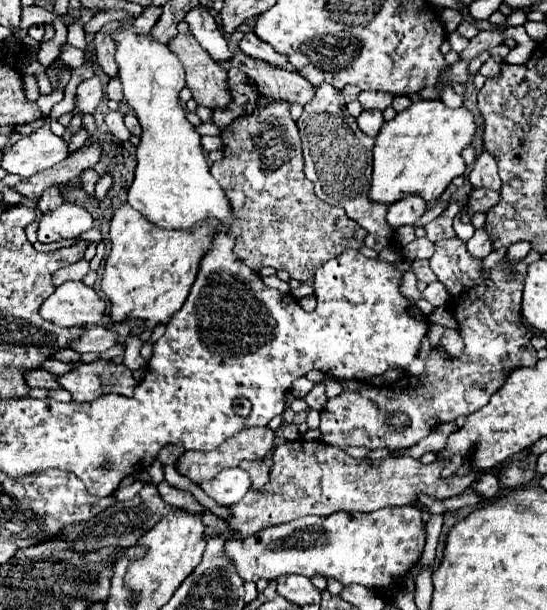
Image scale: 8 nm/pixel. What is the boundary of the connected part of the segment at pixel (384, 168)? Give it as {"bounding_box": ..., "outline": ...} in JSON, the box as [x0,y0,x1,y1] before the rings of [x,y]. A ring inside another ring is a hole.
{"bounding_box":[369,101,475,203],"outline":[[[417,101],[409,109],[383,123],[373,147],[373,181],[369,199],[375,203],[395,203],[407,195],[419,195],[427,203],[441,197],[447,185],[463,175],[461,151],[471,145],[475,121],[465,107],[447,109],[441,101]]]}

